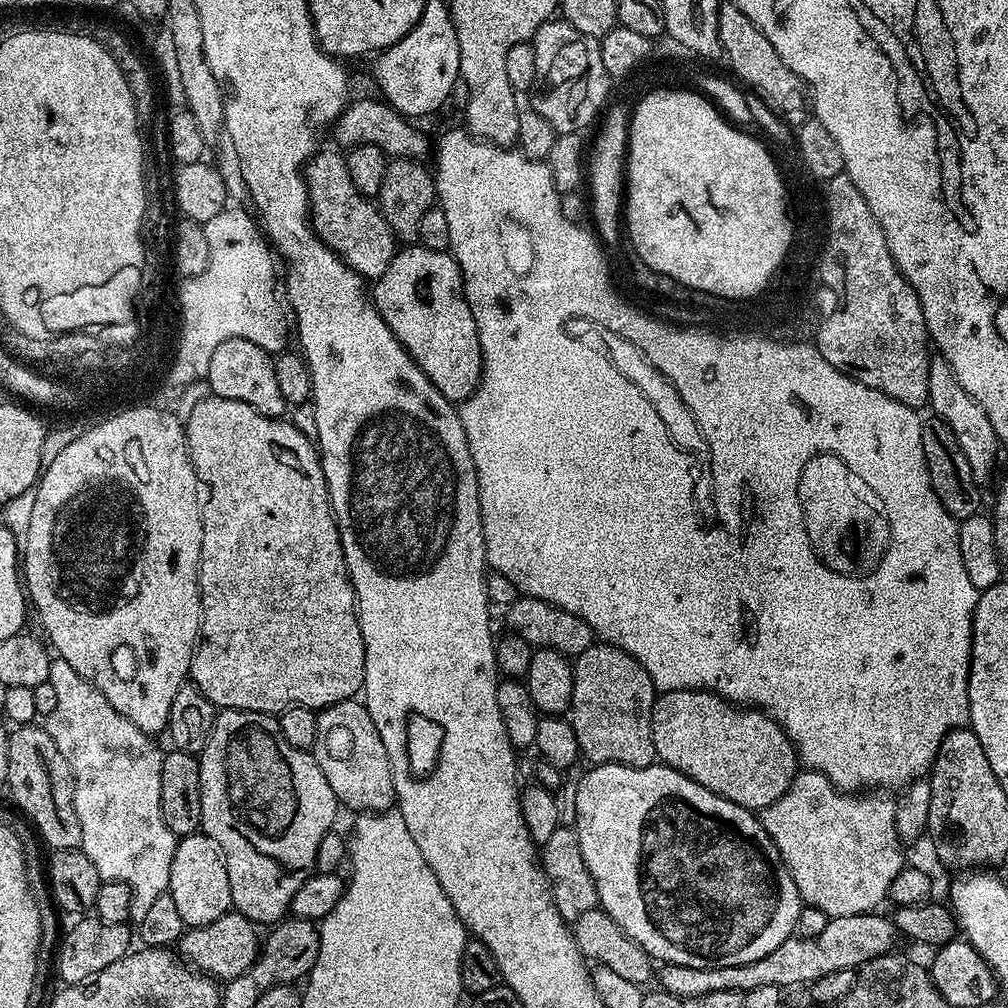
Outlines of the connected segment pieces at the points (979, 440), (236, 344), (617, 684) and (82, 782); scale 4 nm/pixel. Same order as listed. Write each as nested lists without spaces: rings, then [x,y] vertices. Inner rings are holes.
[[[936,354],[928,361],[928,404],[933,408],[935,415],[954,430],[954,438],[958,438],[958,446],[962,446],[962,454],[966,454],[966,462],[970,462],[972,477],[976,483],[984,486],[992,476],[992,467],[996,464],[996,448],[998,441],[996,431],[986,418],[986,410],[962,390],[962,382],[954,378],[954,370],[944,361],[943,356]]]
[[[230,338],[214,350],[210,357],[210,370],[206,377],[211,395],[222,398],[234,398],[238,402],[246,402],[246,406],[254,406],[264,416],[280,418],[285,415],[286,405],[282,398],[282,390],[278,390],[278,377],[274,375],[276,361],[273,353],[262,346],[256,346],[246,338]]]
[[[593,642],[580,656],[575,657],[572,673],[574,674],[574,694],[570,719],[574,738],[578,738],[581,757],[593,765],[625,764],[631,768],[648,768],[657,763],[652,733],[652,707],[657,698],[656,687],[646,674],[646,670],[630,654],[612,644]]]
[[[59,658],[53,659],[47,683],[50,686],[54,686],[58,702],[55,704],[54,710],[50,710],[50,714],[43,721],[42,726],[50,734],[50,738],[54,738],[54,746],[58,746],[58,751],[62,754],[62,758],[66,758],[66,762],[72,771],[72,777],[74,778],[74,810],[78,810],[78,822],[82,822],[82,842],[80,843],[80,848],[86,854],[86,858],[90,858],[90,862],[94,862],[94,870],[98,870],[101,881],[117,880],[132,891],[130,914],[133,921],[139,922],[146,915],[146,909],[163,892],[168,891],[170,862],[174,862],[174,850],[178,843],[177,836],[166,826],[166,822],[162,822],[160,795],[162,794],[162,762],[164,761],[165,753],[163,751],[160,752],[158,745],[152,744],[153,737],[149,733],[138,730],[138,726],[134,726],[134,722],[130,722],[122,714],[118,714],[118,710],[114,710],[114,706],[110,706],[110,702],[106,702],[106,698],[102,693],[89,680],[82,678],[82,674],[78,674],[78,670],[74,670],[74,666],[70,666],[70,662]]]

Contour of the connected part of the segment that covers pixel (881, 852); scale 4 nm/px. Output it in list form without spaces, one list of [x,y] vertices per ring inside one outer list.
[[[800,770],[786,794],[782,794],[778,802],[759,809],[758,815],[760,825],[774,842],[790,878],[794,878],[801,901],[809,908],[822,910],[822,914],[830,918],[846,918],[876,912],[879,904],[888,900],[890,882],[906,867],[905,845],[896,829],[895,813],[896,802],[891,795],[876,790],[849,794],[835,788],[830,778],[820,772]]]

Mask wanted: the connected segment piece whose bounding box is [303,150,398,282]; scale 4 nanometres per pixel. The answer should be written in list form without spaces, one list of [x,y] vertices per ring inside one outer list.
[[[320,150],[308,161],[303,173],[308,187],[310,223],[317,240],[365,281],[374,282],[386,274],[386,266],[390,266],[398,251],[397,237],[392,235],[379,207],[354,186],[347,159],[341,153],[339,156],[336,152]]]

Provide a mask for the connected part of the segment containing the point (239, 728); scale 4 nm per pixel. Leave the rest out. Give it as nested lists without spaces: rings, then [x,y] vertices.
[[[233,708],[217,711],[212,733],[209,735],[209,740],[206,742],[203,752],[199,753],[198,759],[200,761],[200,789],[202,790],[200,826],[203,835],[211,838],[219,846],[220,853],[224,856],[226,874],[230,878],[232,907],[235,911],[242,913],[247,920],[252,921],[253,925],[275,925],[289,915],[294,894],[298,894],[298,886],[302,886],[302,882],[309,880],[316,872],[318,842],[322,842],[324,835],[333,831],[335,825],[332,823],[336,820],[338,801],[334,790],[330,790],[330,782],[326,782],[326,774],[322,774],[315,755],[311,751],[303,752],[294,746],[290,746],[290,742],[286,742],[286,738],[282,738],[279,719],[275,715],[266,712],[243,712]]]

